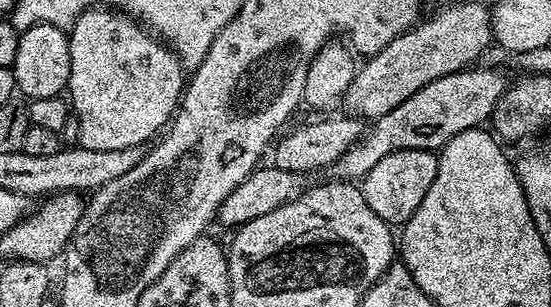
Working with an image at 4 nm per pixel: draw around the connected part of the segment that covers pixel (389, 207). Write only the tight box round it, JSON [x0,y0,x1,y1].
[360,149,438,226]

